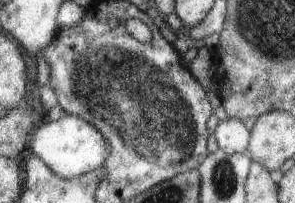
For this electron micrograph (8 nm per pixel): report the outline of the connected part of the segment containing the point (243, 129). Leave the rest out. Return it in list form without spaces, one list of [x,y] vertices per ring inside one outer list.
[[[230,118],[218,125],[217,141],[220,149],[230,154],[249,152],[252,131],[246,127],[246,123],[240,118]]]

